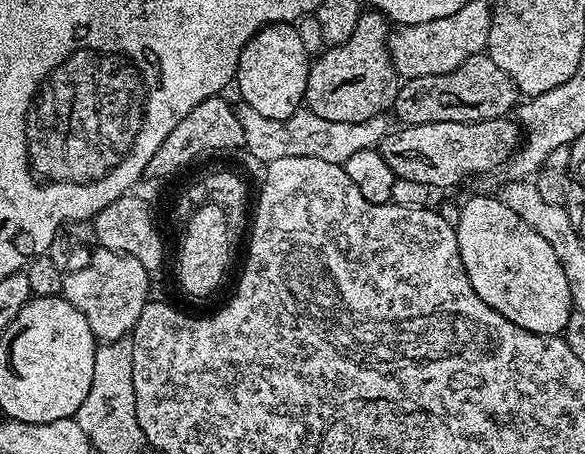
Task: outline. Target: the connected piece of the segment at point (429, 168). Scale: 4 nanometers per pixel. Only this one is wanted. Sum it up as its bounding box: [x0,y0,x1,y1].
[379,117,522,187]

